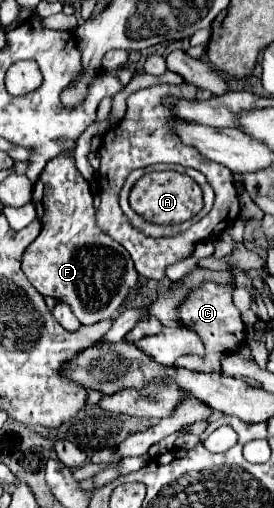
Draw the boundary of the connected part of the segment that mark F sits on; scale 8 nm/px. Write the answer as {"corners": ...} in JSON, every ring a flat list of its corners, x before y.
{"corners":[[63,154,45,166,33,186,31,202,43,222,43,230,23,254,21,266,27,278,39,294,67,302,83,326,111,318,131,286,137,284,139,274,129,252,97,226,89,184,77,172,71,154]]}

